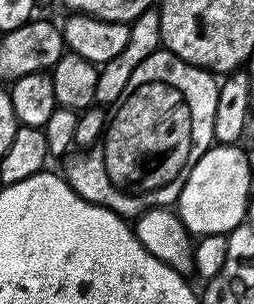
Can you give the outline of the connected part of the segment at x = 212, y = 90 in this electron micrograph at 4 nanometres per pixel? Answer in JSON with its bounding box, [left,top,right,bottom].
[119,47,219,156]

